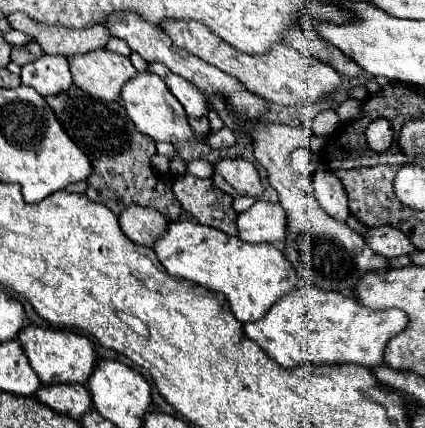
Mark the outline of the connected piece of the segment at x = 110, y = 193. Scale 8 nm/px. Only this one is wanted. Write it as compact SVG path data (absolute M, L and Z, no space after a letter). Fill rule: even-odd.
M73 86L69 92L47 96L47 104L55 110L55 116L71 136L71 140L91 158L95 172L91 174L87 198L107 206L113 214L121 214L127 206L145 206L161 212L167 220L175 222L181 214L181 204L175 200L171 188L159 188L161 178L151 168L151 156L155 156L155 140L139 134L135 124L127 118L127 112L119 102L105 102L87 96Z

